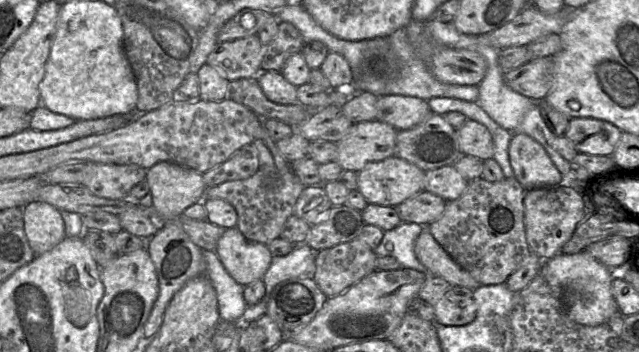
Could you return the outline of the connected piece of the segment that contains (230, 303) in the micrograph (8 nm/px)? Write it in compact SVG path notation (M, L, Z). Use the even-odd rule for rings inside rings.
M202 250L202 253L207 265L206 276L216 291L220 320L241 323L247 307L244 286L229 275L215 251Z

